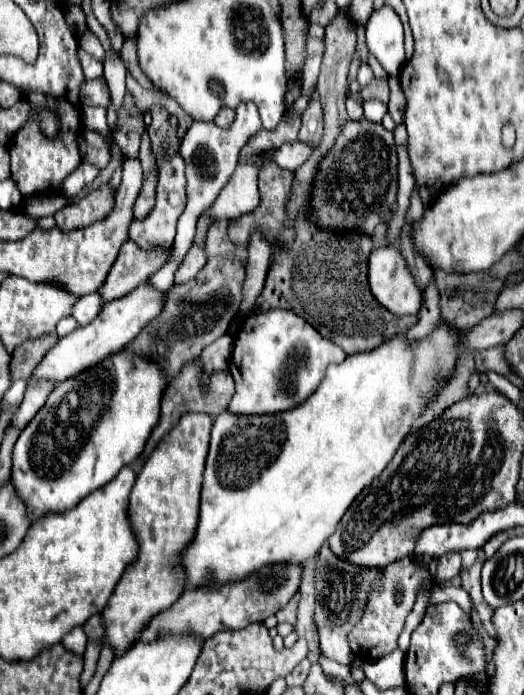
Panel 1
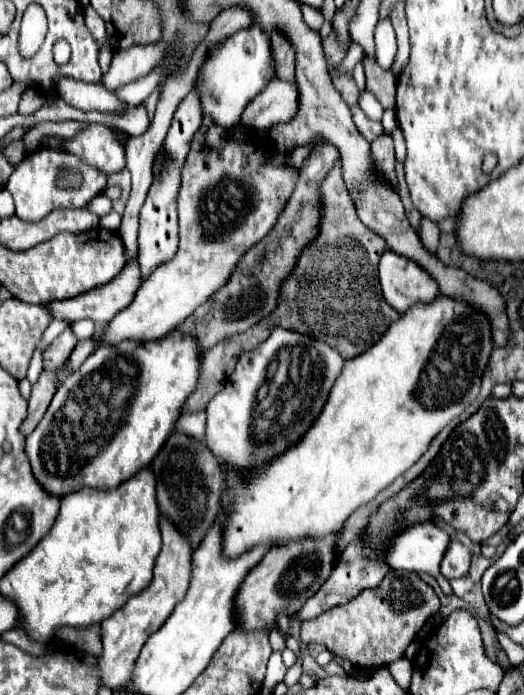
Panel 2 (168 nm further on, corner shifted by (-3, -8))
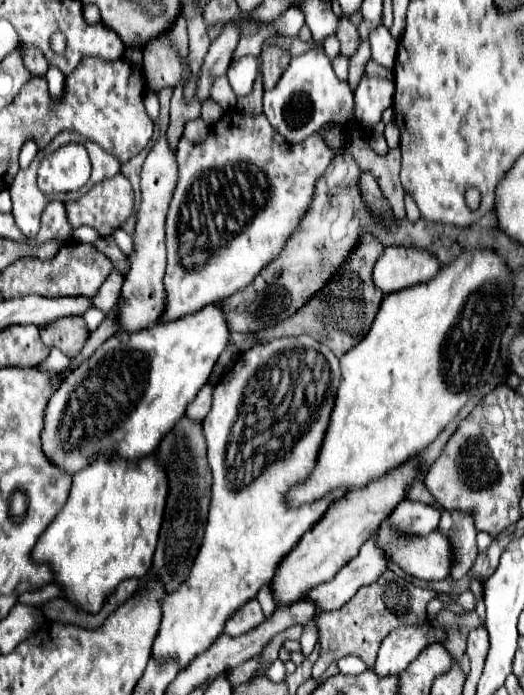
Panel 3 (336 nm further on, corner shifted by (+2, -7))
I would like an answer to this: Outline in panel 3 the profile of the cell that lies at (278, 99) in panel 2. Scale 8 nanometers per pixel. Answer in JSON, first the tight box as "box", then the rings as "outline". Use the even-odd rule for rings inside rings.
{"box":[264,49,354,141],"outline":[[[310,49],[300,57],[292,57],[278,85],[264,91],[264,115],[286,141],[304,141],[324,123],[350,123],[354,117],[354,91],[336,77],[322,49]]]}

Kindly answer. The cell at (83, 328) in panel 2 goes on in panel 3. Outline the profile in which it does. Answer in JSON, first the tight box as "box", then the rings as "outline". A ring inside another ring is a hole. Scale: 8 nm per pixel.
{"box":[82,307,106,331],"outline":[[[94,307],[94,309],[88,309],[88,311],[86,311],[82,317],[84,317],[84,321],[86,321],[88,329],[90,329],[90,331],[94,331],[94,329],[96,329],[96,327],[102,323],[102,319],[106,317],[106,313]]]}

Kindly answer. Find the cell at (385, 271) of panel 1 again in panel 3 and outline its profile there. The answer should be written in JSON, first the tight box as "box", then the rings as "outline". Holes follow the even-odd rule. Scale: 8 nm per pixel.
{"box":[374,245,440,293],"outline":[[[392,245],[386,247],[374,265],[374,283],[382,293],[396,293],[400,289],[430,281],[440,271],[434,255],[416,247]]]}

